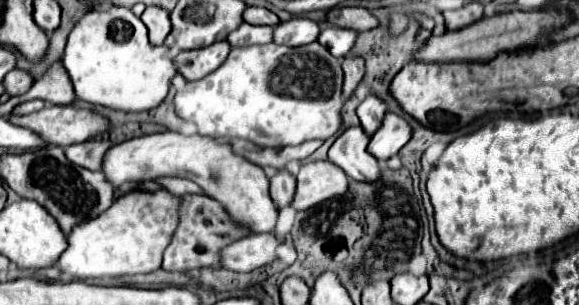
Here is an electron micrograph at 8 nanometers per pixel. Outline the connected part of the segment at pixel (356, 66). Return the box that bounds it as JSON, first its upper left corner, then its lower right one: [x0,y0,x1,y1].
[342,56,364,100]

